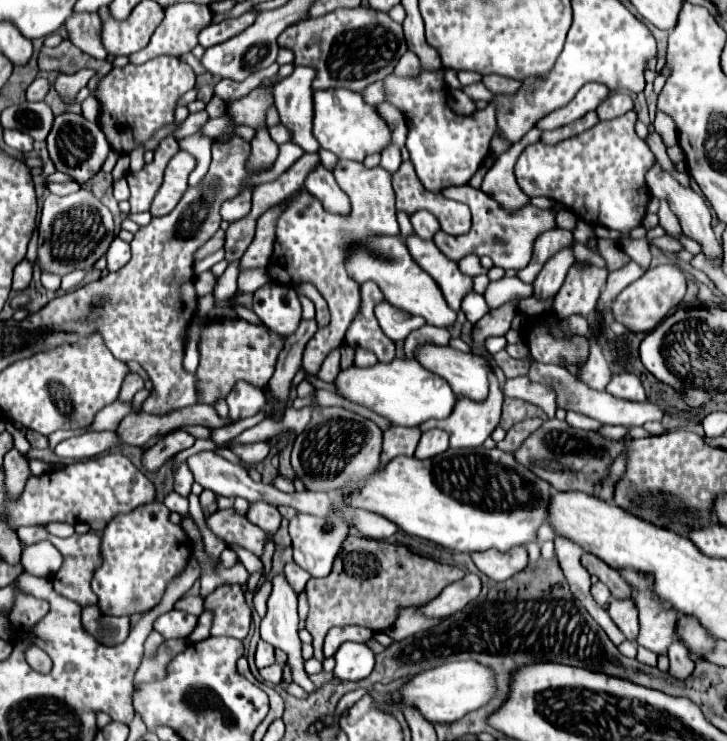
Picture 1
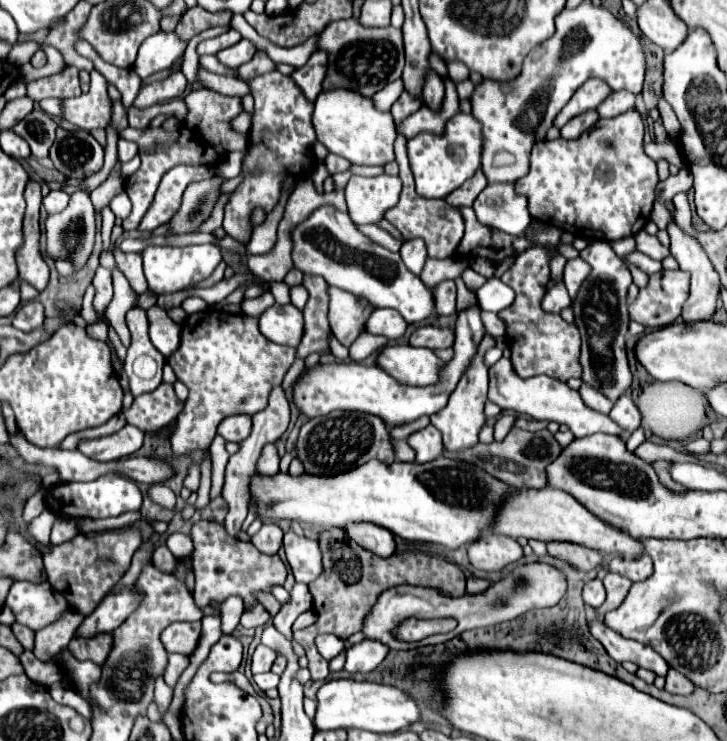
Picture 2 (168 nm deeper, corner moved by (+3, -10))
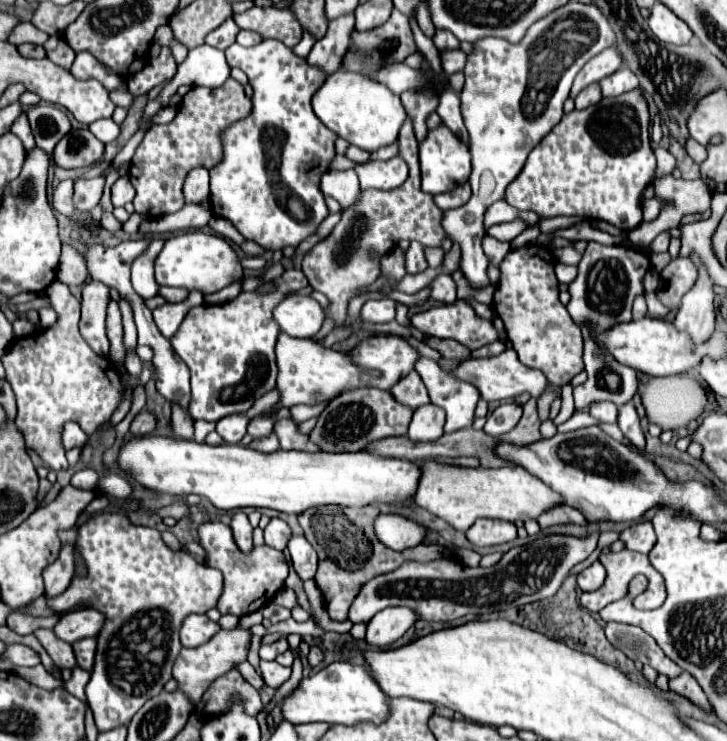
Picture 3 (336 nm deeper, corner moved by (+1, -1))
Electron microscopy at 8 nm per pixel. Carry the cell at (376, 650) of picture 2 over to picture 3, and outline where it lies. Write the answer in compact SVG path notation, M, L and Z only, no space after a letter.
M389 607L379 611L367 625L367 641L375 647L385 647L397 641L415 621L417 613L409 611L409 607Z

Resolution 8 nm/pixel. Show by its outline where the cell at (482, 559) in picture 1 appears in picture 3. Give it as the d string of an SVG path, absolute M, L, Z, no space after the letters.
M477 519L467 529L467 539L475 547L493 547L507 541L513 541L517 537L517 529L513 523L505 523L501 519Z

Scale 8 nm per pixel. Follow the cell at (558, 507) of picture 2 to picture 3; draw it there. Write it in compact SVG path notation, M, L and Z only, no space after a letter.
M439 461L421 463L421 483L417 483L417 505L445 519L457 531L467 531L479 517L503 519L511 523L537 519L545 509L557 503L563 503L563 497L551 491L543 481L535 479L521 467L471 469Z

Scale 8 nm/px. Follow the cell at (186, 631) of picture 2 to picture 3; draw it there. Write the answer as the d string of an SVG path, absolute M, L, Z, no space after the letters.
M189 615L181 627L181 643L183 647L199 647L207 643L217 631L219 625L213 623L207 615Z

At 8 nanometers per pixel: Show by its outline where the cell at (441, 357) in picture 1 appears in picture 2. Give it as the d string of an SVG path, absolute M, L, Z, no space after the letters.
M389 344L381 350L377 366L395 376L401 384L433 386L441 382L439 372L445 362L429 348L415 348L411 344Z

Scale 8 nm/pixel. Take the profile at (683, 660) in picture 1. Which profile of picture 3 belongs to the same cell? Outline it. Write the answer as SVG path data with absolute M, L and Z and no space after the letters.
M683 673L683 675L675 677L675 679L671 679L671 681L669 681L669 689L675 691L677 695L681 695L681 697L687 697L691 703L695 703L695 705L697 705L699 709L703 709L705 713L711 713L711 709L707 707L709 701L707 701L703 689L699 687L699 683L697 683L689 673Z

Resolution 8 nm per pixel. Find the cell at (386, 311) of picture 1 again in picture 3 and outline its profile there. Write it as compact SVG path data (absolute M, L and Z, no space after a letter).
M369 299L361 309L361 319L365 323L387 323L395 319L393 299Z

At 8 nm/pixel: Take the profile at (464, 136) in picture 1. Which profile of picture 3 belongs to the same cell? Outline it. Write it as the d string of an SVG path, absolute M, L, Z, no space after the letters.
M445 125L429 131L427 139L419 145L419 161L421 161L421 179L423 179L425 193L431 195L445 193L469 179L469 171L471 171L469 147L461 143Z

